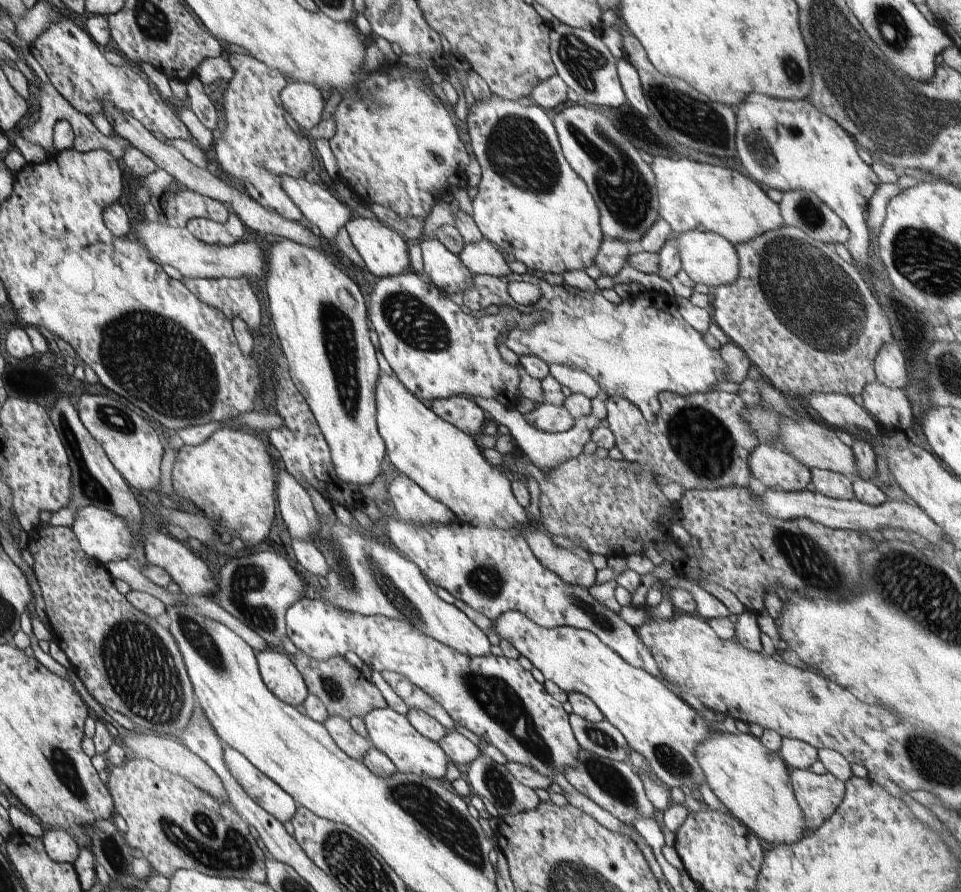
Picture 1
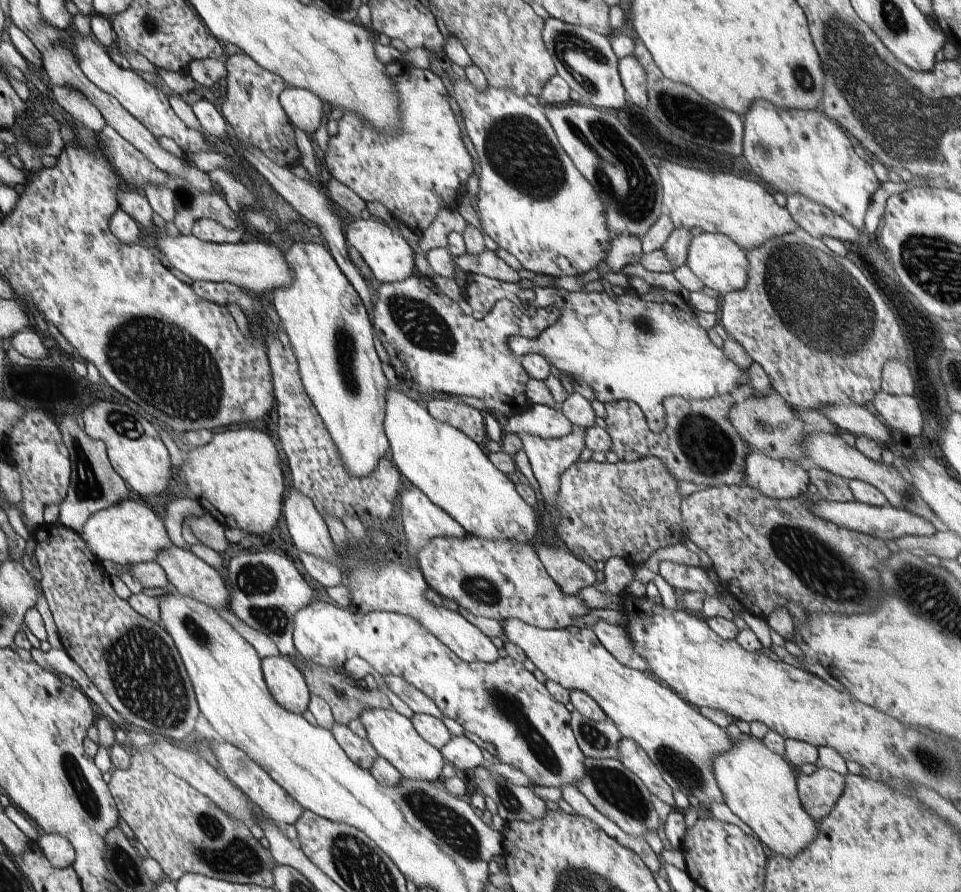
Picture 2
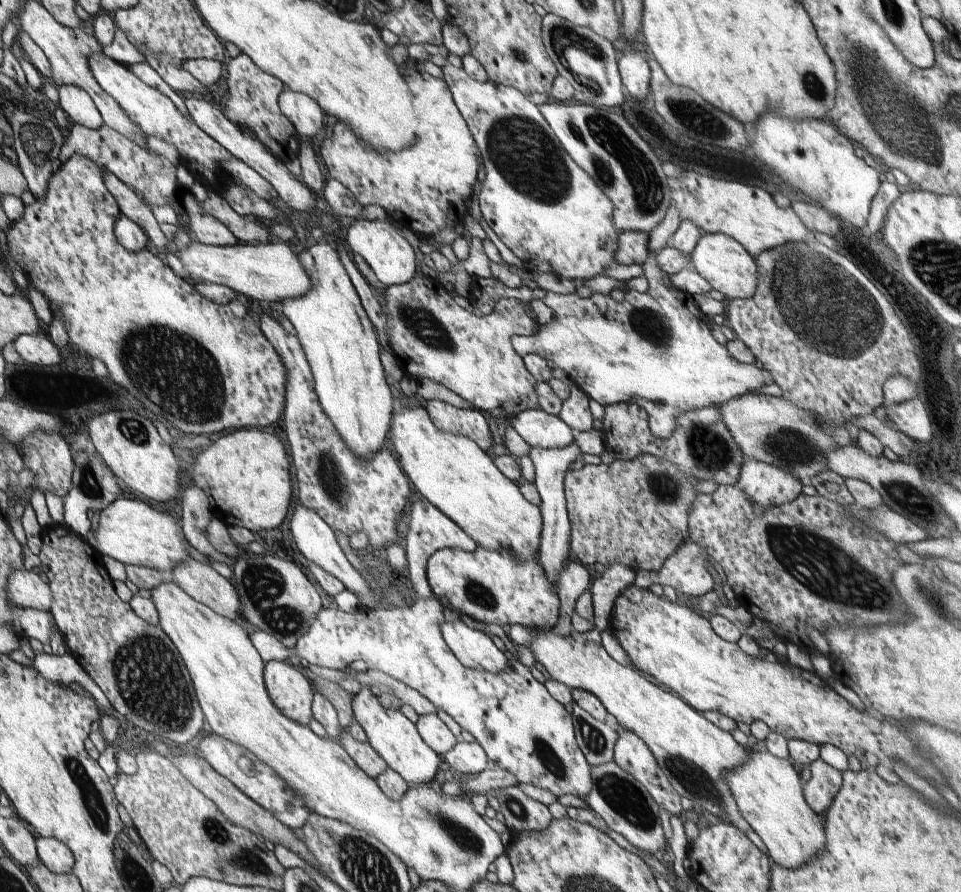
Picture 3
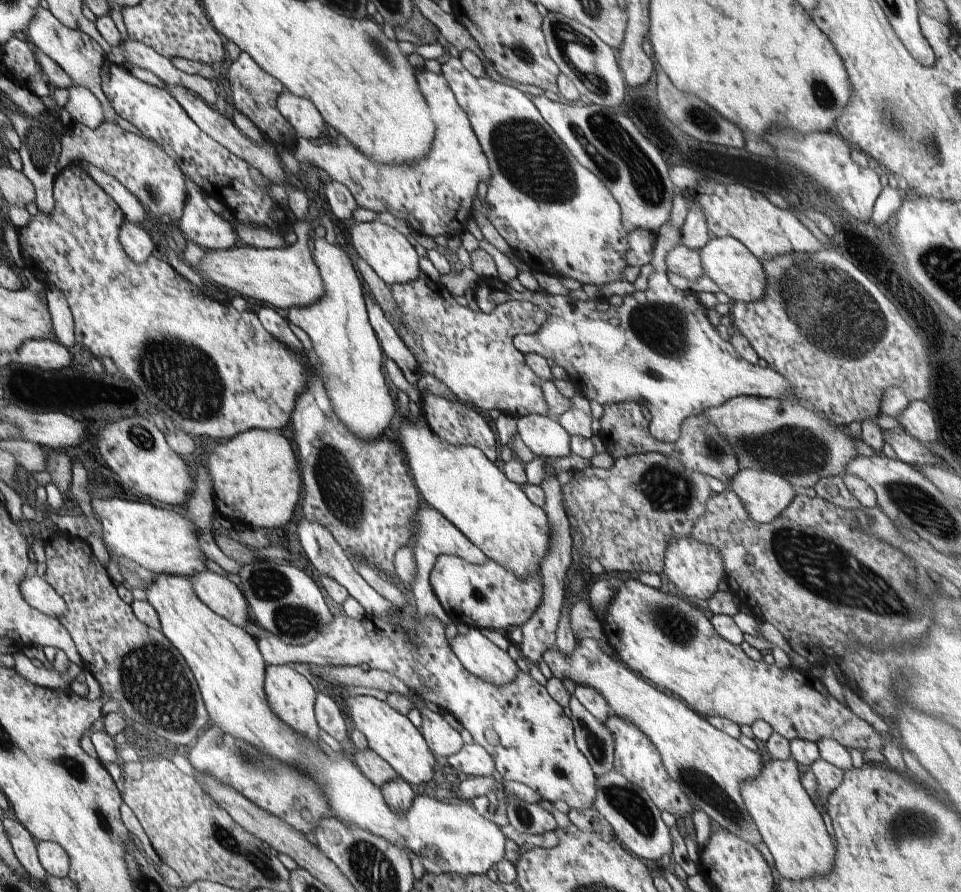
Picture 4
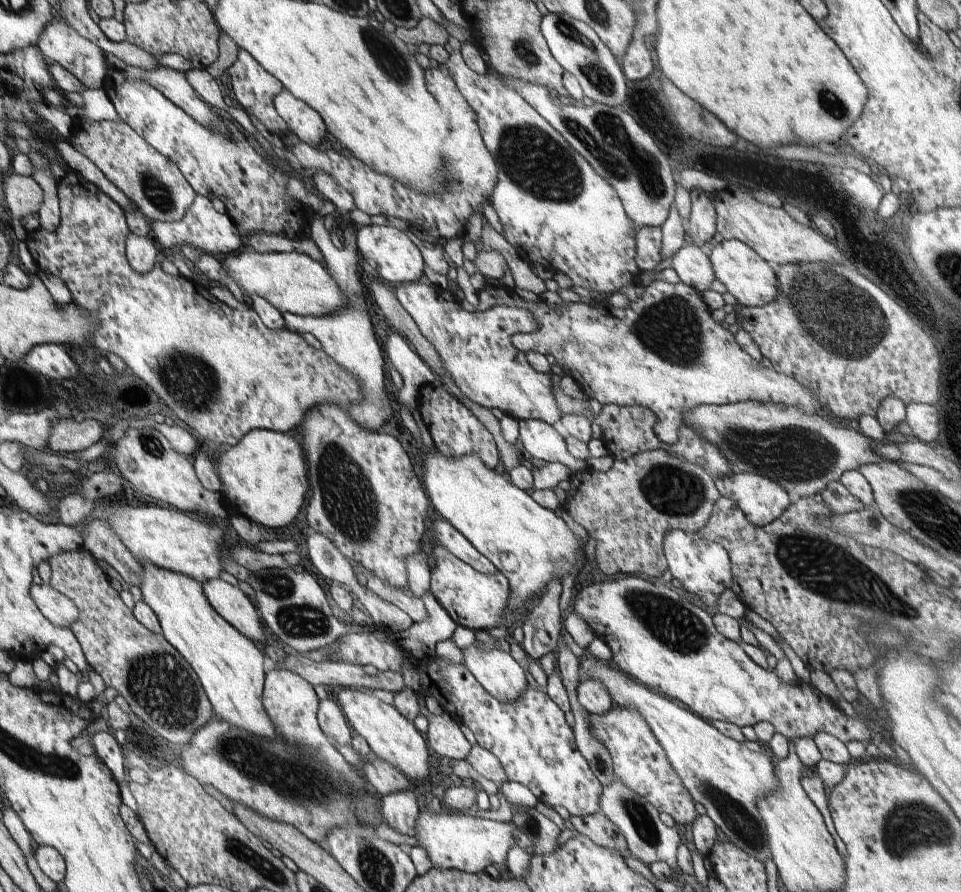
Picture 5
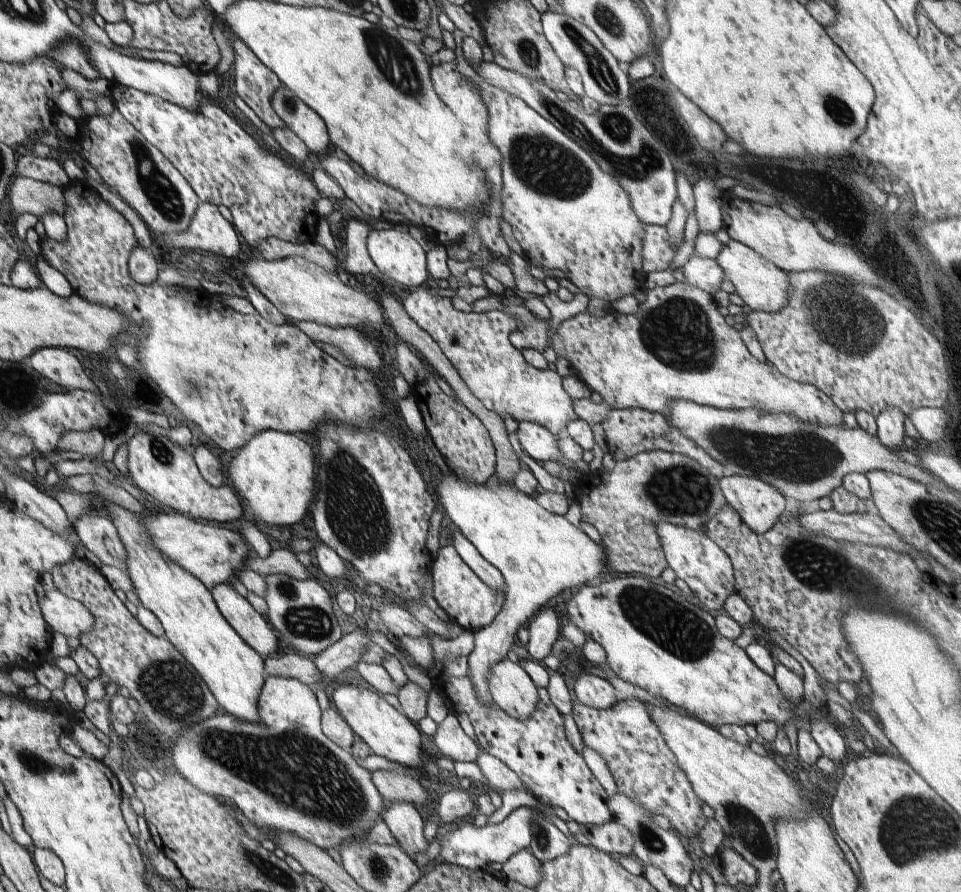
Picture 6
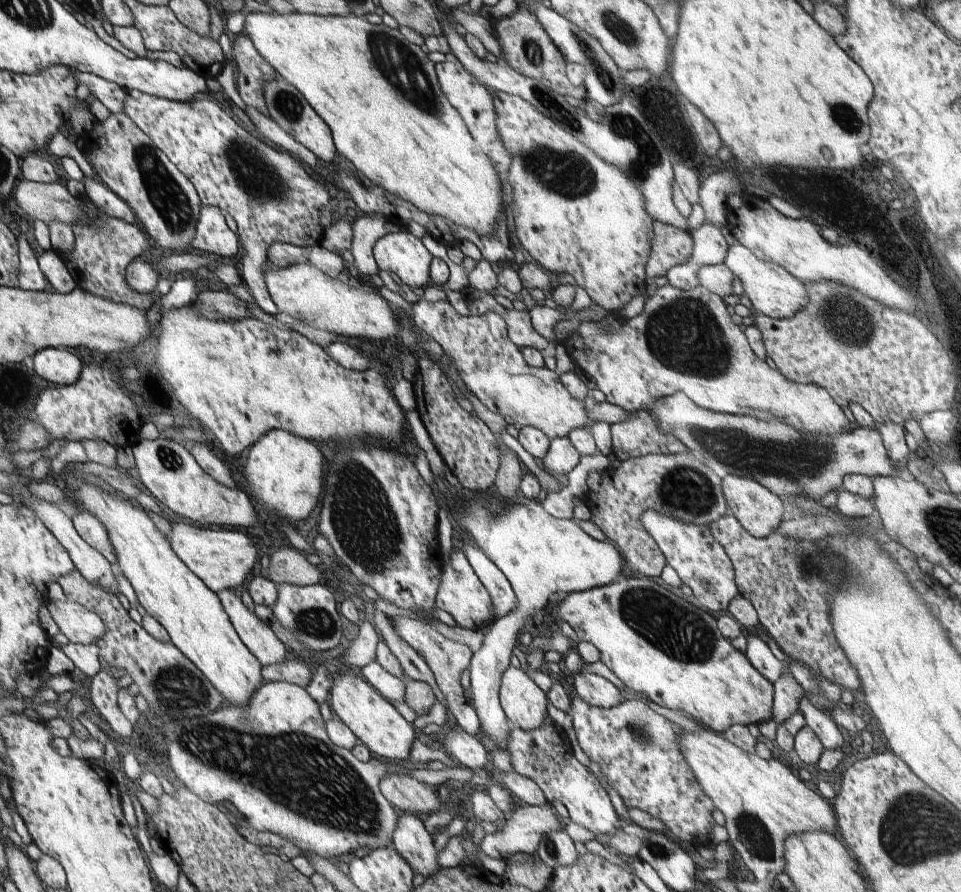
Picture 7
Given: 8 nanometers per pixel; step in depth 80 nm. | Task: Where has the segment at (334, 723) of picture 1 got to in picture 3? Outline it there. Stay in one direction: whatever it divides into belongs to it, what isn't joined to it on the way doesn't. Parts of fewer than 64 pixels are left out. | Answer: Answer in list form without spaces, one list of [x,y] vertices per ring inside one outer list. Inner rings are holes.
[[[343,730],[338,741],[350,758],[368,775],[376,780],[379,774],[387,769],[386,761],[370,746],[370,743],[361,743],[351,737],[348,730]]]

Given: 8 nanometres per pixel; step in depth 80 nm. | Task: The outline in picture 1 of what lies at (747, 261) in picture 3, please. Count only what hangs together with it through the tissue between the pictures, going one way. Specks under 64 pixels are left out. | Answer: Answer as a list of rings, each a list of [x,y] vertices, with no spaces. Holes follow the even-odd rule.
[[[696,229],[683,233],[672,233],[679,244],[681,268],[694,282],[706,284],[711,289],[733,283],[739,277],[739,256],[735,245],[722,235]]]

